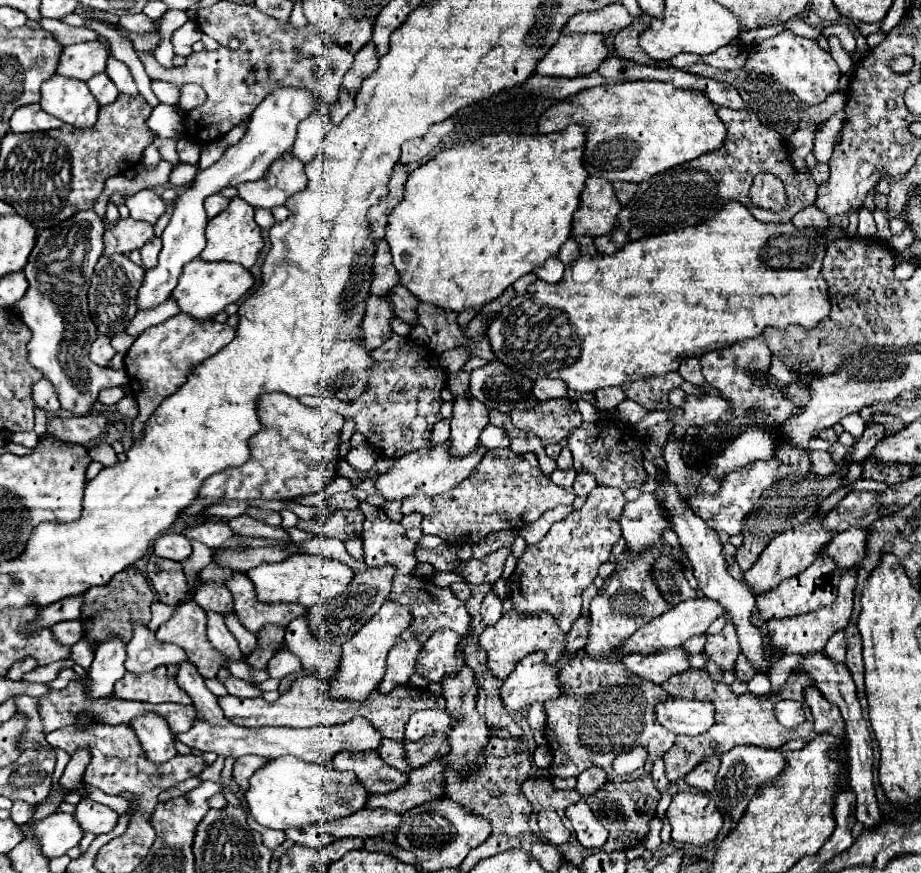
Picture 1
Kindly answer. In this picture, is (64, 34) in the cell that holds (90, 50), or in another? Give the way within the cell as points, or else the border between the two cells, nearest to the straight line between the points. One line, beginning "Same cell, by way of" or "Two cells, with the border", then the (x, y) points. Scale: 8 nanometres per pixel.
Two cells, with the border (62, 48), (68, 47), (72, 44), (85, 43), (85, 41), (97, 41), (97, 39), (100, 38)

